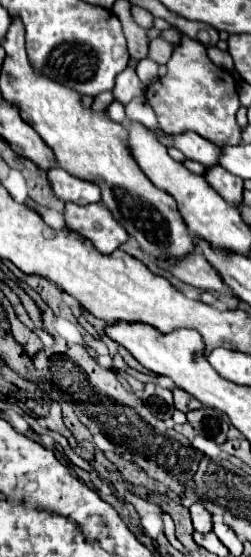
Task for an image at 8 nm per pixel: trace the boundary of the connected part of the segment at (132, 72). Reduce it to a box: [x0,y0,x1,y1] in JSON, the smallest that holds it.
[112,67,146,103]

